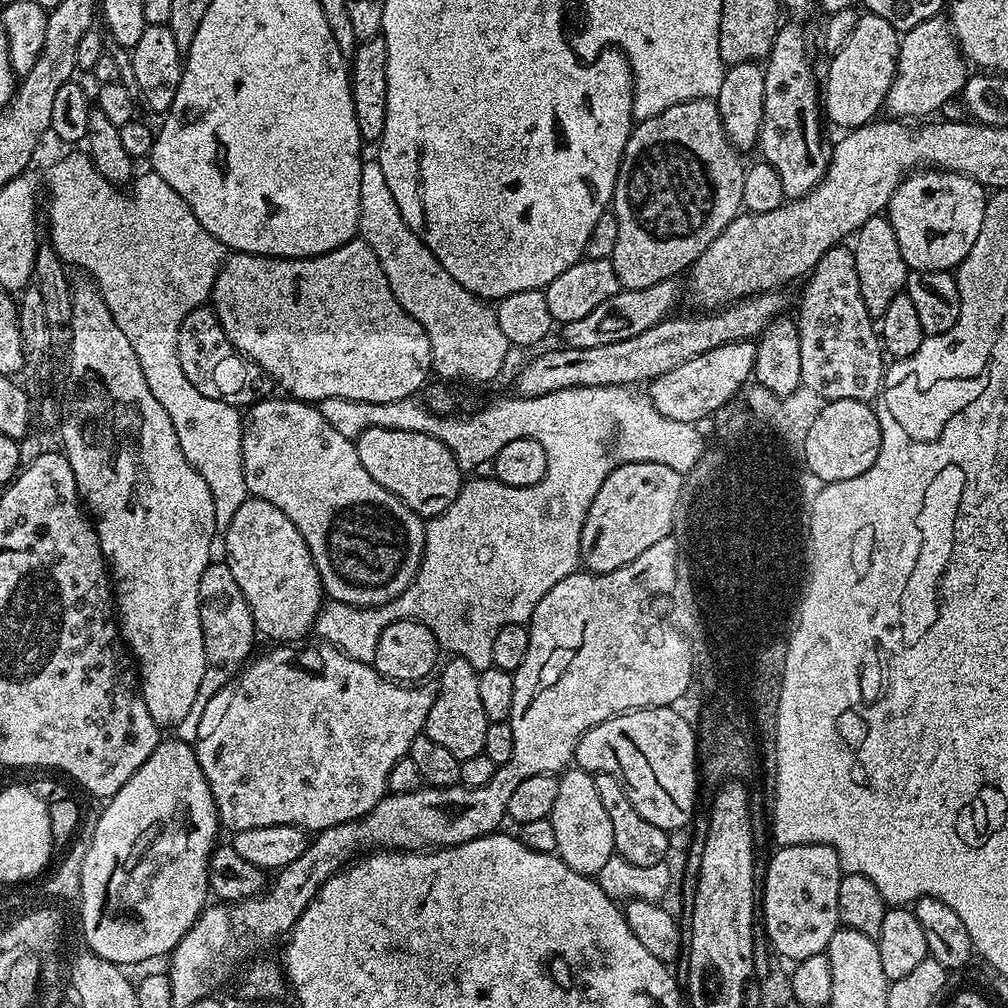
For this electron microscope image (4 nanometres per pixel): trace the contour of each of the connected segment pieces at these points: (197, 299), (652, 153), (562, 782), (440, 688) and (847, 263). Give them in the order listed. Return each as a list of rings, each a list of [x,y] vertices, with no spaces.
[[[80,150],[69,151],[72,153],[69,156],[62,157],[48,172],[48,224],[52,227],[50,246],[59,254],[65,265],[73,266],[72,264],[77,264],[78,267],[85,268],[89,272],[90,275],[88,276],[91,277],[96,288],[104,297],[105,304],[109,307],[114,322],[118,324],[122,334],[126,334],[130,346],[134,346],[134,354],[138,354],[142,374],[146,377],[146,386],[150,386],[150,394],[154,394],[154,399],[162,406],[162,410],[166,410],[166,414],[170,414],[170,422],[174,422],[174,434],[178,434],[178,446],[182,446],[182,454],[186,454],[186,462],[190,462],[190,466],[194,466],[194,470],[198,470],[198,474],[202,474],[206,486],[210,486],[210,498],[214,498],[216,530],[217,533],[223,534],[230,526],[230,518],[234,518],[234,514],[238,514],[238,506],[242,506],[242,502],[250,499],[246,478],[244,477],[244,467],[242,466],[242,412],[237,405],[231,402],[206,398],[206,394],[194,390],[194,386],[190,386],[190,382],[186,382],[186,374],[182,374],[182,364],[178,362],[178,330],[182,326],[186,314],[190,314],[195,308],[201,307],[211,297],[216,276],[220,273],[220,266],[226,259],[226,249],[219,240],[212,237],[210,230],[206,230],[206,226],[202,226],[202,222],[198,222],[198,218],[194,218],[194,210],[190,210],[190,206],[186,206],[183,198],[170,186],[166,186],[166,182],[162,182],[162,178],[158,178],[156,172],[145,170],[141,176],[139,173],[131,181],[130,189],[132,188],[132,193],[129,196],[123,196],[120,193],[123,191],[117,185],[111,184],[109,180],[102,178],[102,174],[98,174],[98,170],[92,165],[91,156],[83,151],[80,151],[81,153],[76,151]]]
[[[715,100],[678,102],[678,106],[670,106],[670,110],[662,110],[662,114],[654,114],[654,118],[646,118],[633,127],[620,159],[620,169],[610,205],[618,222],[618,243],[614,245],[611,261],[614,266],[614,274],[618,274],[621,289],[646,290],[646,286],[654,286],[663,280],[679,277],[679,272],[687,273],[691,269],[692,263],[706,250],[706,246],[710,246],[710,242],[714,242],[714,238],[718,238],[718,234],[722,234],[722,230],[726,230],[726,226],[730,226],[730,222],[734,222],[734,218],[741,215],[742,182],[746,168],[743,163],[740,165],[740,159],[742,159],[741,153],[732,147],[726,130],[722,126],[722,118],[716,109]]]
[[[575,766],[559,773],[558,795],[550,819],[554,826],[555,855],[559,856],[566,866],[570,866],[570,870],[596,878],[602,866],[605,866],[615,853],[616,847],[614,826],[610,826],[610,817],[602,807],[602,797],[598,795],[593,773]]]
[[[453,655],[446,660],[438,672],[440,684],[435,685],[434,706],[430,706],[423,735],[434,738],[434,742],[439,742],[445,750],[450,750],[450,754],[454,754],[454,758],[461,761],[483,753],[486,730],[490,722],[486,718],[486,710],[482,710],[482,698],[478,691],[480,673],[460,656]]]
[[[839,243],[826,250],[808,273],[806,283],[800,318],[795,321],[801,342],[801,385],[817,397],[824,396],[825,401],[875,401],[882,391],[886,356],[874,317],[862,302],[851,247]]]

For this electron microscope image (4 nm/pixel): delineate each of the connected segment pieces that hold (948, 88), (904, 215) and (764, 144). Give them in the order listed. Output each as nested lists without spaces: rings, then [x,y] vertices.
[[[937,14],[929,18],[926,22],[922,22],[918,26],[914,26],[908,32],[903,33],[900,38],[900,49],[898,50],[898,62],[896,63],[896,73],[894,74],[894,82],[890,86],[888,91],[888,98],[886,101],[886,112],[889,117],[892,118],[908,118],[904,116],[924,116],[920,118],[928,118],[928,116],[933,112],[933,114],[939,113],[940,107],[947,99],[957,98],[964,91],[964,84],[968,81],[970,75],[970,64],[969,61],[965,59],[964,53],[961,51],[960,45],[957,43],[955,36],[952,33],[952,25],[947,19],[943,20],[943,15]]]
[[[916,170],[894,190],[886,215],[909,269],[947,272],[970,254],[970,246],[982,230],[987,205],[986,189],[974,178],[943,170]]]
[[[781,23],[763,69],[766,98],[758,152],[766,163],[778,170],[785,197],[805,196],[824,176],[826,144],[824,148],[824,132],[820,129],[822,92],[808,57],[808,40],[798,25]]]

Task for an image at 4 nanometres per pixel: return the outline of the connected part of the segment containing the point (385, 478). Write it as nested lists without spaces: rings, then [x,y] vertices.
[[[371,428],[357,436],[354,443],[362,466],[366,466],[366,474],[370,474],[378,486],[386,486],[386,490],[410,506],[414,514],[422,518],[440,516],[452,505],[454,498],[458,498],[462,487],[460,464],[454,454],[427,431]]]

